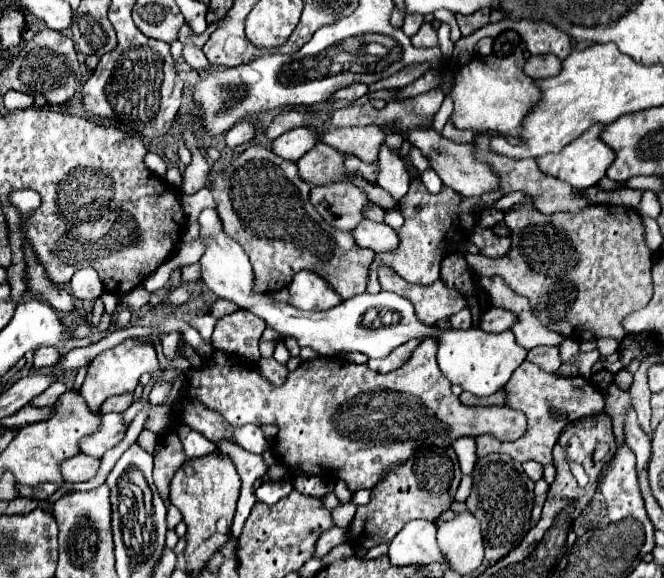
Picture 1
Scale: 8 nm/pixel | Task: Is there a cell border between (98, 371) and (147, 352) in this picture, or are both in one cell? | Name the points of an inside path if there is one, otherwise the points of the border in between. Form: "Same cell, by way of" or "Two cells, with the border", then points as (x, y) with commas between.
Same cell, by way of (128, 370)

